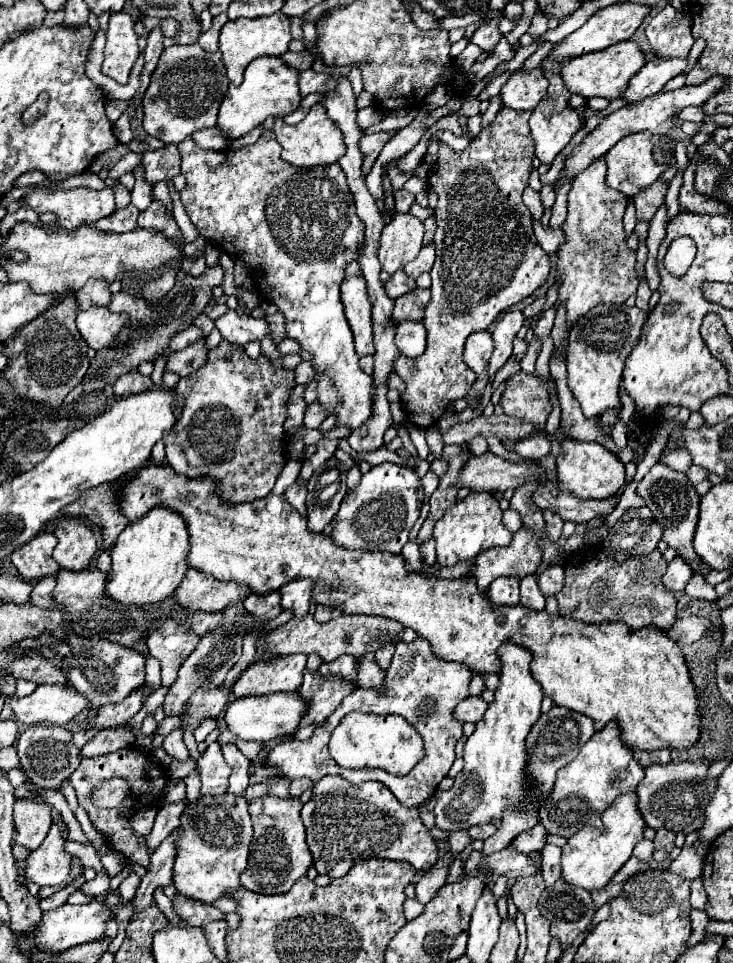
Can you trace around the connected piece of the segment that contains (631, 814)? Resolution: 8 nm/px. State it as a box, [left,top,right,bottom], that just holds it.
[562,794,644,892]

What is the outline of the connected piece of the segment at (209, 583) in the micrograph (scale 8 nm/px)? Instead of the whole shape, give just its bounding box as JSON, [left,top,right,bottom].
[176,568,252,612]

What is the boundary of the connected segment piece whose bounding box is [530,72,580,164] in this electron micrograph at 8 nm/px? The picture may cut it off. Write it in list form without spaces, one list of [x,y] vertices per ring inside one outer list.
[[[546,72],[546,78],[550,82],[548,86],[548,94],[546,98],[534,108],[532,116],[530,116],[530,128],[532,128],[532,140],[536,144],[536,158],[542,164],[552,164],[552,160],[556,158],[556,154],[566,148],[566,144],[570,142],[570,138],[580,130],[580,116],[578,112],[568,104],[570,98],[570,90],[566,88],[564,80],[558,74],[550,74]]]

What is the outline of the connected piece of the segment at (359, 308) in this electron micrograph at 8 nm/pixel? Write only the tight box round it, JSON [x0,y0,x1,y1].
[340,276,374,356]

